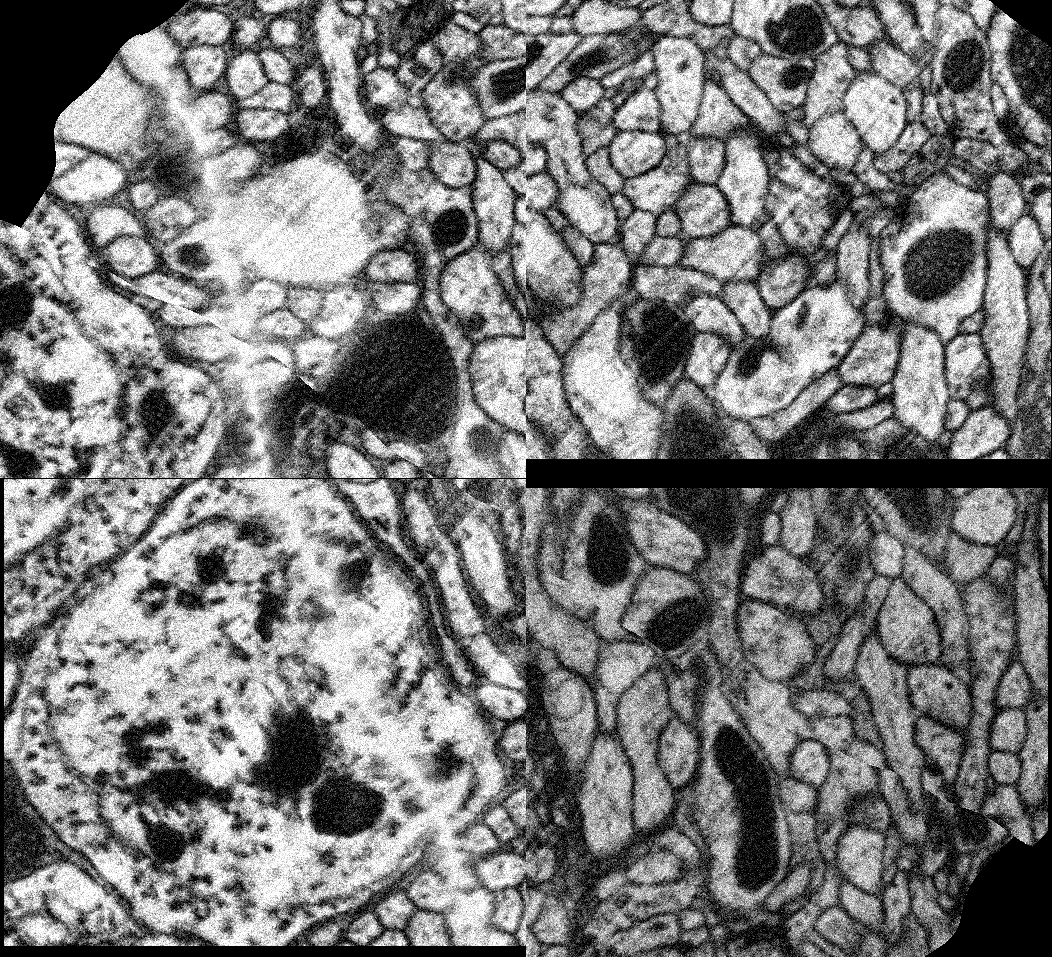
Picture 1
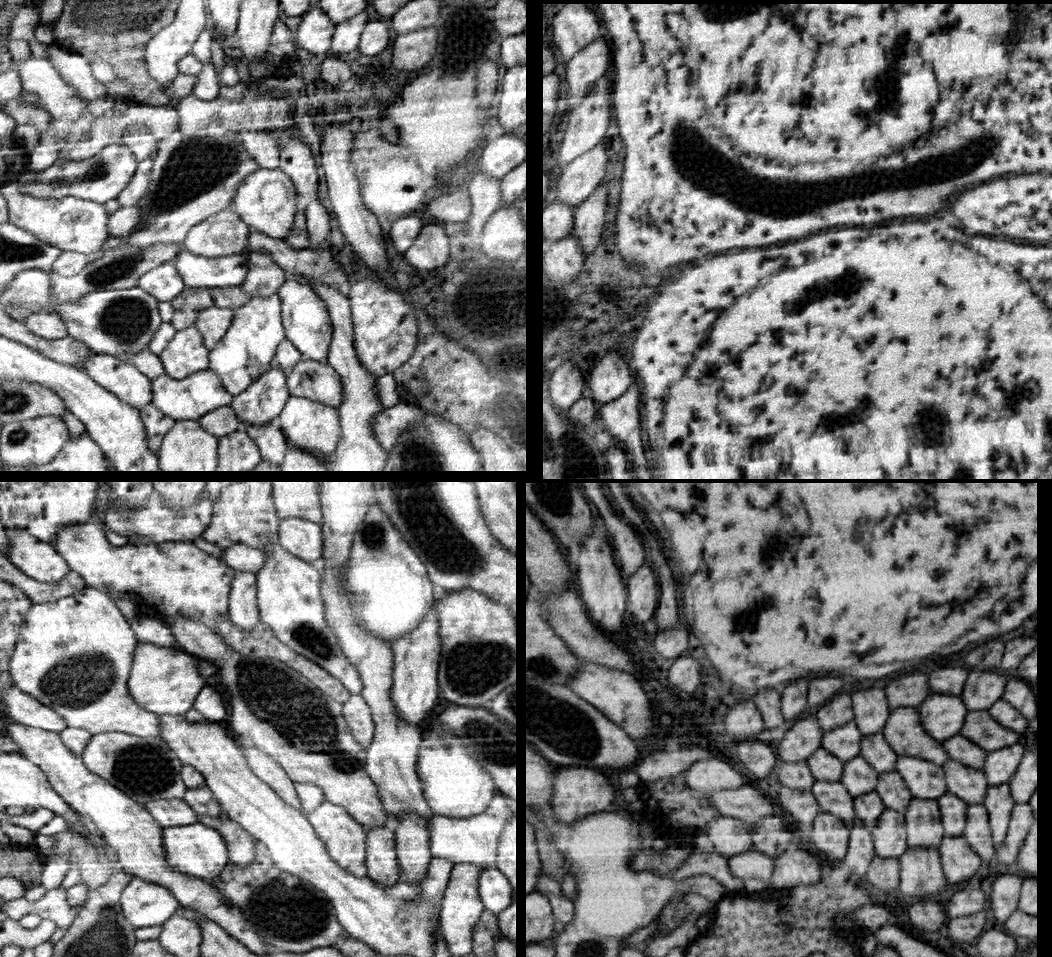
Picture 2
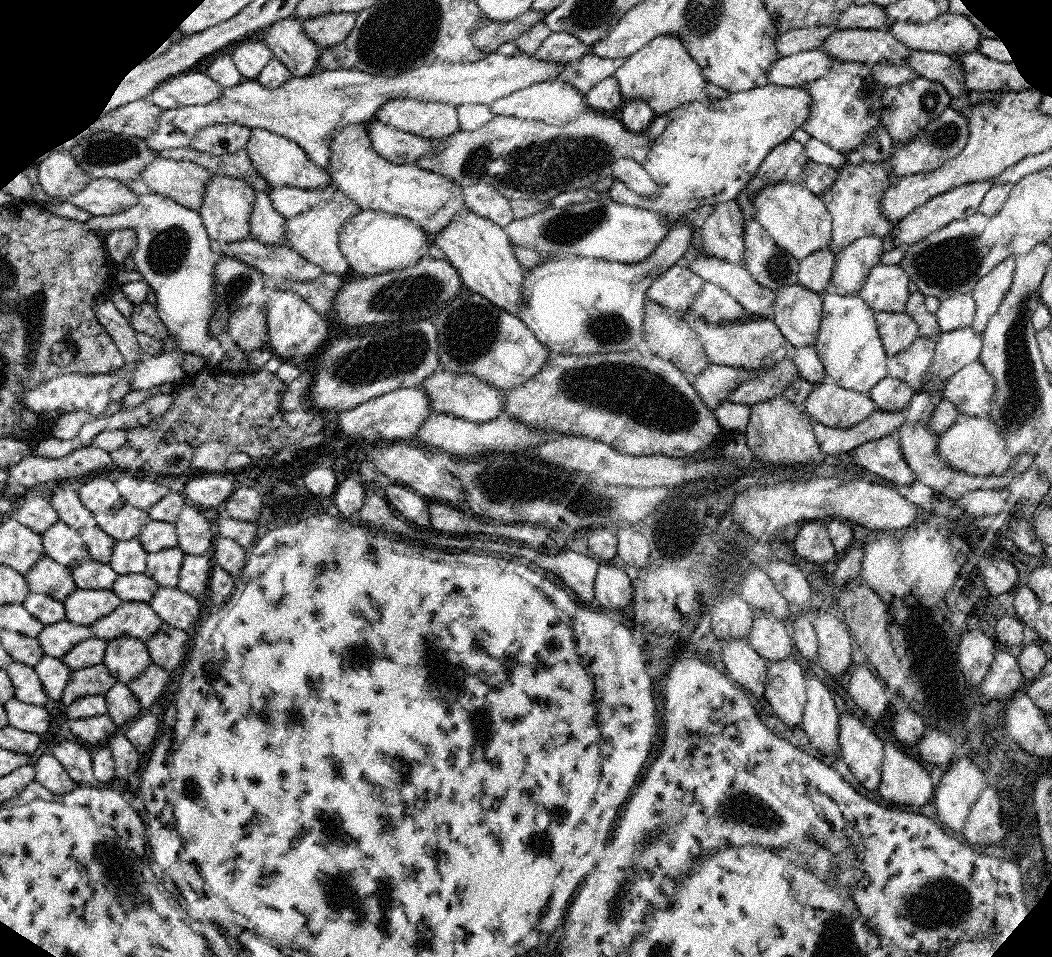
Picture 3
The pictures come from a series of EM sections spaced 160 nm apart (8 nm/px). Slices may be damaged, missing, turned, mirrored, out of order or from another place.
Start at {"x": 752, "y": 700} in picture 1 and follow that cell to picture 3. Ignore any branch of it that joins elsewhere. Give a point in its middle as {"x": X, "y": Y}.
{"x": 267, "y": 227}

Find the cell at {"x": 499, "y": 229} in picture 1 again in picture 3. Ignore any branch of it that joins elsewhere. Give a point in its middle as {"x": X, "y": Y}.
{"x": 972, "y": 446}

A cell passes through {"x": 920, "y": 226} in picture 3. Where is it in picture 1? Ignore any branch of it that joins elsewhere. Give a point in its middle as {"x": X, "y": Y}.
{"x": 706, "y": 157}

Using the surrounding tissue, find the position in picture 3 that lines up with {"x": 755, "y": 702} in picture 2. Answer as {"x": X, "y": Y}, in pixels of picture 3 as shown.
{"x": 256, "y": 529}

